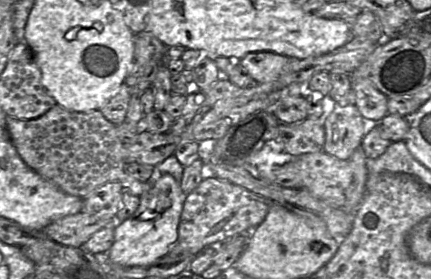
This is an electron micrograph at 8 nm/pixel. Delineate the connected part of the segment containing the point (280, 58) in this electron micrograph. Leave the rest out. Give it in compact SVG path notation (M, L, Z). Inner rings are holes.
M251 52L238 59L256 83L276 80L282 73L289 57L273 52Z

